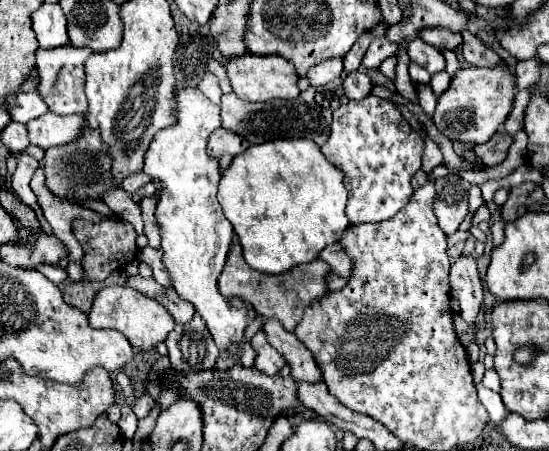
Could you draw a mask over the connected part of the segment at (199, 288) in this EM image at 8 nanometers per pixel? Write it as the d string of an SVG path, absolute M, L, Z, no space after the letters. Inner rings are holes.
M192 86L176 90L174 100L176 122L156 134L144 156L144 172L162 186L156 204L156 220L162 238L160 246L164 250L162 262L170 272L172 288L204 318L218 348L226 350L228 344L236 342L240 346L240 364L250 368L254 364L254 350L244 340L244 330L256 318L256 312L240 298L224 298L216 286L234 238L232 224L226 220L216 200L222 170L218 160L206 150L208 136L222 124L220 106Z

